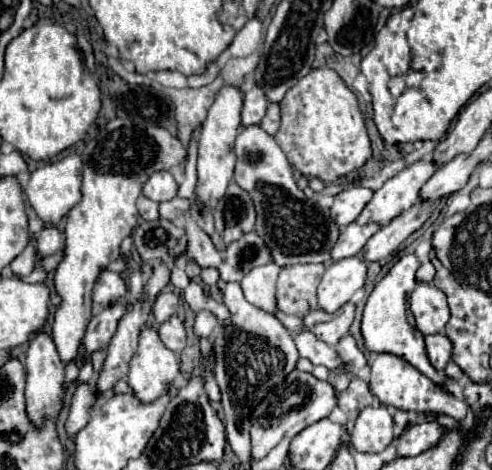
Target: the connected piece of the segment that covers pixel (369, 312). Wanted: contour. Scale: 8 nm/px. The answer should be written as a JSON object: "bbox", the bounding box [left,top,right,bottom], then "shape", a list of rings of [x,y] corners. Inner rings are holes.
{"bbox":[362,253,448,385],"shape":[[[410,253],[404,255],[388,273],[386,277],[376,283],[374,291],[370,293],[366,307],[364,307],[364,317],[362,317],[362,335],[364,335],[364,343],[370,351],[376,353],[394,353],[402,359],[406,359],[408,363],[412,363],[420,373],[424,373],[428,379],[432,379],[436,385],[446,385],[448,377],[440,375],[428,355],[426,355],[426,345],[424,345],[424,335],[420,331],[416,331],[410,321],[408,321],[408,301],[410,301],[410,293],[416,287],[416,271],[420,267],[420,259]]]}

